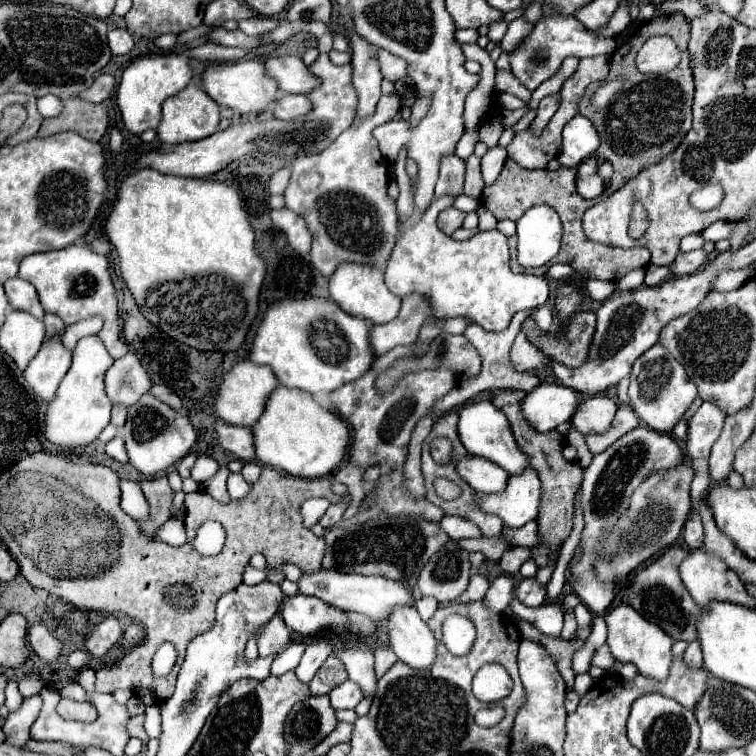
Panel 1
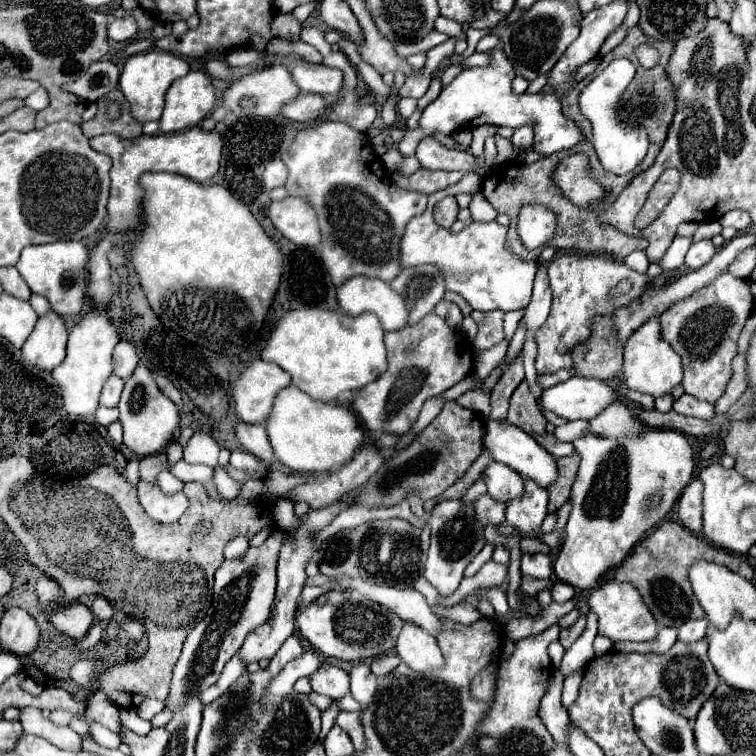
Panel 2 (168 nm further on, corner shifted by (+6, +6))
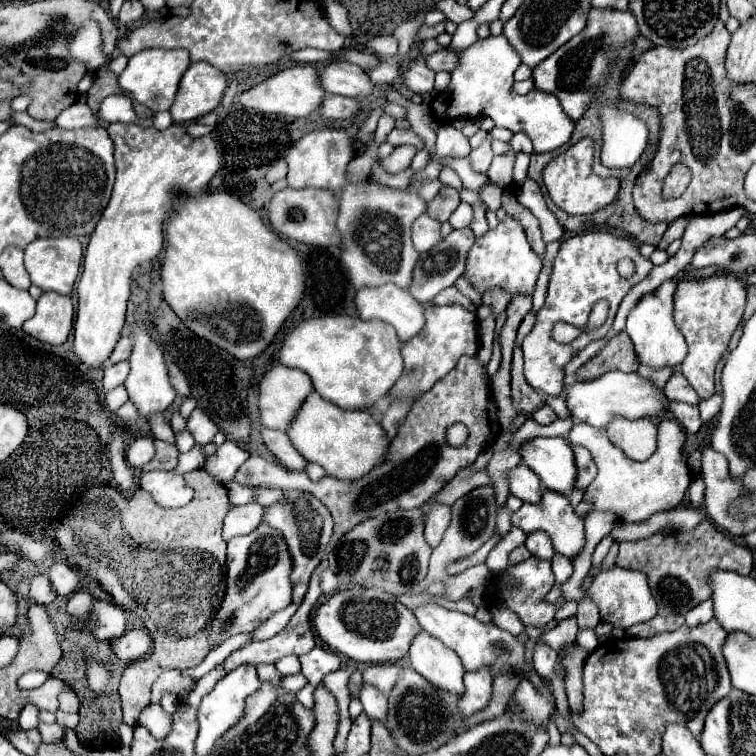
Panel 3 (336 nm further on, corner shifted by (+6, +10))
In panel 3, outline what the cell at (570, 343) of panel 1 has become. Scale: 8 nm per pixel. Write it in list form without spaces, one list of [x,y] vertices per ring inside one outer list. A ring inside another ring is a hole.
[[[620,331],[608,339],[608,343],[604,345],[604,349],[598,355],[594,355],[590,361],[586,361],[578,369],[576,377],[580,381],[586,381],[586,379],[598,377],[600,373],[606,373],[606,371],[630,373],[636,369],[638,369],[638,365],[636,365],[636,357],[632,353],[632,341],[626,331]]]

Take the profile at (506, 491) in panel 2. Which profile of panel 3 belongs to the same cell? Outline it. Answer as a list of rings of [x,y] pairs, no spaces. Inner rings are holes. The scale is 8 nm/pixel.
[[[518,465],[508,471],[508,483],[510,483],[510,495],[520,497],[522,501],[528,503],[538,503],[540,501],[540,481],[538,477],[524,465]]]

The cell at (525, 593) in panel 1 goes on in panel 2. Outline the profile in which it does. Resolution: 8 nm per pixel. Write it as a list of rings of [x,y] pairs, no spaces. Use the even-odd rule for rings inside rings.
[[[526,553],[522,555],[522,573],[538,579],[548,579],[552,575],[552,559],[546,553]]]

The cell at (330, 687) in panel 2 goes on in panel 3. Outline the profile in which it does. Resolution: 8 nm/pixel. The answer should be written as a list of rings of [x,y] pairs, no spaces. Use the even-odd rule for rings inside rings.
[[[314,647],[310,653],[300,655],[300,663],[302,663],[304,677],[314,687],[318,687],[328,673],[334,673],[340,669],[338,655],[322,647]]]

